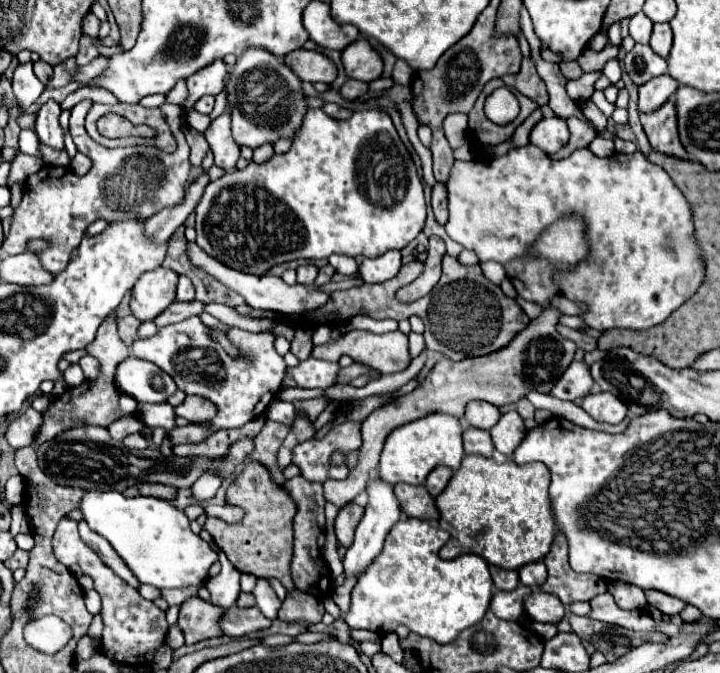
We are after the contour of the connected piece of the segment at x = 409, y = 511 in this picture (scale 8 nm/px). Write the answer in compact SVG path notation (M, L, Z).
M398 483L394 485L394 493L400 501L400 509L410 517L420 517L424 521L436 521L440 517L440 511L436 507L436 501L430 497L424 485L408 485Z

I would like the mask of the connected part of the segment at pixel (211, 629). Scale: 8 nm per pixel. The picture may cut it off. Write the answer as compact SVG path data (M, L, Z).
M192 597L186 603L182 603L178 623L184 631L186 645L198 643L202 639L224 635L220 629L220 617L222 615L224 615L222 607L212 605L208 601L202 601L198 597Z

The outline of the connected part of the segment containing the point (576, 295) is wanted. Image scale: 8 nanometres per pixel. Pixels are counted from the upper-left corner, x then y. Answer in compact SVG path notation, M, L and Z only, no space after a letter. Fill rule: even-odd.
M532 143L524 145L524 147L512 147L506 155L502 157L494 157L490 161L454 161L452 171L448 175L448 181L444 183L446 191L448 191L448 223L446 223L446 233L452 241L460 243L464 249L474 251L480 261L488 261L494 259L498 263L508 263L514 257L522 257L526 255L526 251L530 249L532 241L536 241L536 237L540 235L540 231L544 231L544 227L552 225L558 217L566 215L566 213L580 213L584 215L584 219L590 225L590 231L586 231L586 239L590 243L590 257L584 263L578 263L576 267L556 275L556 281L560 285L560 291L564 297L572 299L572 301L582 301L588 305L588 313L582 315L582 319L598 331L608 331L614 327L626 327L626 329L648 329L652 325L662 323L676 307L680 307L686 299L692 297L692 291L696 291L696 287L700 285L700 279L704 275L704 263L700 263L696 259L696 243L692 243L692 209L686 201L686 197L682 195L682 191L672 183L672 179L668 177L668 173L662 167L652 167L652 163L648 163L648 159L636 151L632 155L610 155L606 159L596 157L590 149L576 149L570 157L560 159L560 161L552 161L542 149L536 149Z

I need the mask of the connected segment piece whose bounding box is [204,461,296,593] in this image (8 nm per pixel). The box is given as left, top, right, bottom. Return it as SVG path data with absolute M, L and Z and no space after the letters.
M252 461L229 486L226 503L242 507L244 517L238 523L226 523L216 517L206 519L204 529L212 535L220 551L224 551L228 561L240 573L278 579L288 593L294 591L294 581L290 575L290 557L292 557L292 519L296 515L296 503L290 499L286 489L270 479L270 473L262 463Z

